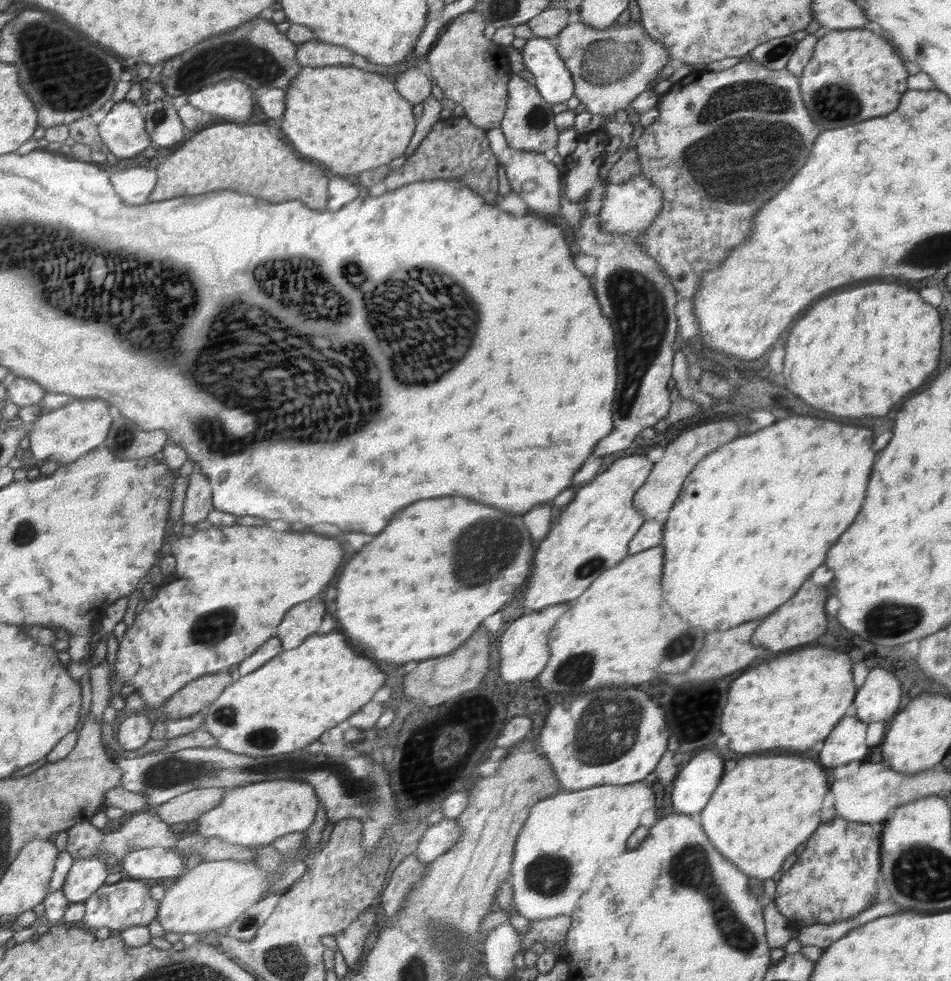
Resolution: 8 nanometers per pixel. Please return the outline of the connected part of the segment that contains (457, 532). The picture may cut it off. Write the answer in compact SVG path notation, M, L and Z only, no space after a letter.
M460 496L416 502L416 506L408 506L408 510L392 518L392 526L370 542L370 550L364 546L362 552L348 562L336 584L336 620L360 654L380 660L404 664L450 654L474 634L484 618L502 610L512 596L522 590L534 558L532 546L520 514L510 516L510 512Z

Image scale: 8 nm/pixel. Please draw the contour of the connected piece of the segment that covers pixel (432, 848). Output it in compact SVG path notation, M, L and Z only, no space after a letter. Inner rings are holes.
M442 819L439 823L430 824L418 842L414 855L422 863L429 863L448 852L458 842L461 828L455 819Z

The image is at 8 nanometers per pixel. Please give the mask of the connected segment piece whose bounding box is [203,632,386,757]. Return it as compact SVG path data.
M330 632L308 638L304 646L284 651L280 658L272 658L260 669L239 678L229 686L223 696L212 706L204 708L204 722L219 746L235 753L254 757L271 756L291 753L293 750L304 749L316 742L326 730L334 728L338 722L348 720L354 712L358 712L364 704L368 704L376 690L386 682L382 670L376 664L360 654L356 654L342 634Z

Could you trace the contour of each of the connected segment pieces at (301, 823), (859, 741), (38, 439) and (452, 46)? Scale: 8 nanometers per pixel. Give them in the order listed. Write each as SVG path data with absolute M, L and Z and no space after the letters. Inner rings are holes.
M280 779L257 782L229 789L224 800L214 810L201 816L195 835L220 838L224 842L248 848L272 844L289 832L304 832L314 822L319 797L314 786L300 779Z
M850 713L839 724L836 730L832 730L832 738L828 736L824 740L824 748L820 752L820 762L824 762L824 766L842 766L852 760L862 760L868 754L867 740L864 740L867 738L864 721Z
M102 398L77 399L68 406L56 410L45 410L41 416L31 424L31 447L38 460L52 460L70 464L86 456L102 446L111 436L112 411L110 404Z
M476 10L458 16L439 35L427 54L427 62L430 64L430 76L436 80L444 96L456 105L460 104L470 122L490 130L500 126L506 110L510 64L506 62L504 48L486 40L486 28L487 21ZM504 66L508 66L508 74L498 74L498 70L504 70ZM470 68L474 74L458 74Z

